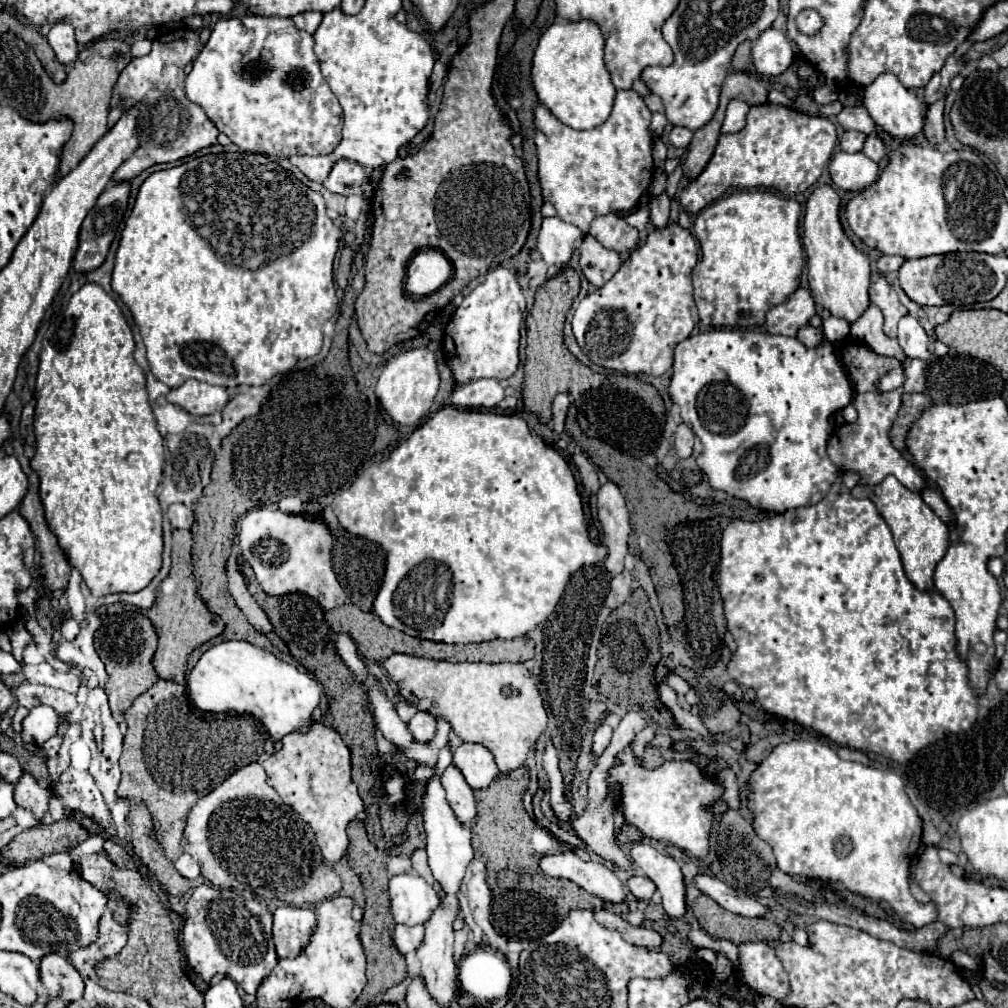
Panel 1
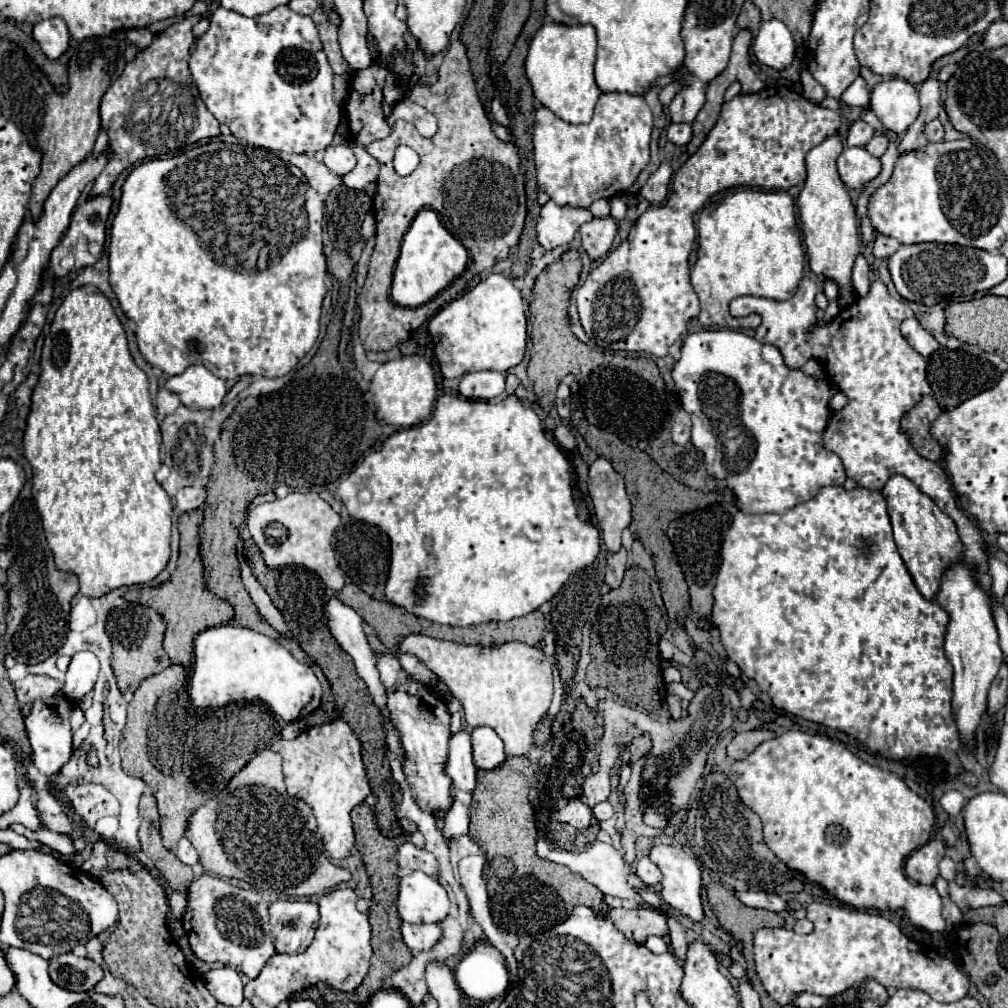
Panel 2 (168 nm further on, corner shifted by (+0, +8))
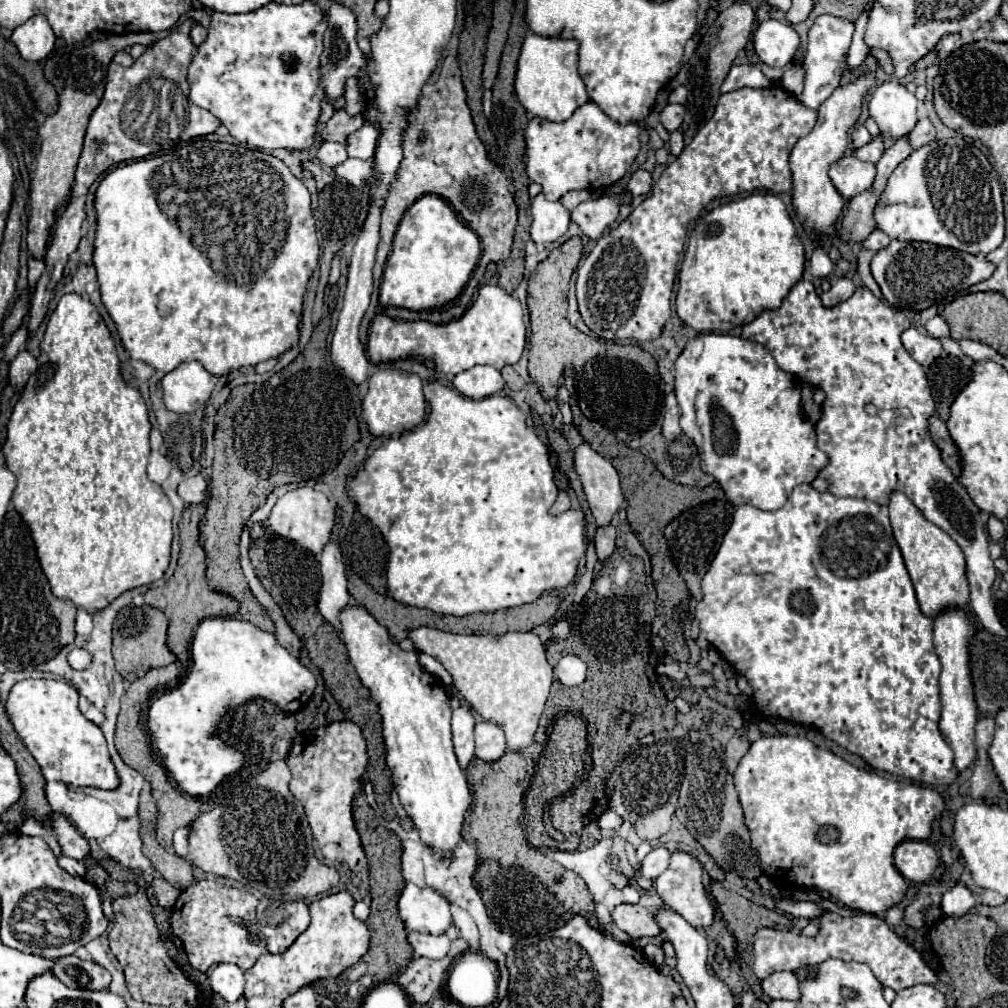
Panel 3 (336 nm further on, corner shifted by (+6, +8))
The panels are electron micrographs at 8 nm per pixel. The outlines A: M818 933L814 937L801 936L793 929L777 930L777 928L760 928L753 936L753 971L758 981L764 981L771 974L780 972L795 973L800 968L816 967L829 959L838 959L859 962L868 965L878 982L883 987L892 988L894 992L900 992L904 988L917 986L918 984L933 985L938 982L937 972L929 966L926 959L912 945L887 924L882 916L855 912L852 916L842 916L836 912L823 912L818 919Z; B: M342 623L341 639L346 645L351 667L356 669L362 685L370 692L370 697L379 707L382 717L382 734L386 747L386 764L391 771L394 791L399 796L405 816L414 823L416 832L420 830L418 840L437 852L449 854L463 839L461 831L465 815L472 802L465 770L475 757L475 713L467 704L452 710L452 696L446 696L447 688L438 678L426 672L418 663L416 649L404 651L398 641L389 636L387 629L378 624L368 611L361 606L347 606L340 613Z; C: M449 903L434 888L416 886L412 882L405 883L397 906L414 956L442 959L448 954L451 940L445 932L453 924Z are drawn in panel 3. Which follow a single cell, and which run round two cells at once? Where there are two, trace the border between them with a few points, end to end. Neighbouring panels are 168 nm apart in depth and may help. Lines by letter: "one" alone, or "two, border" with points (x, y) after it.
A: one
B: two, border (453, 710), (450, 715), (452, 749), (458, 765), (464, 771)
C: two, border (407, 931), (415, 930), (432, 934), (444, 933)

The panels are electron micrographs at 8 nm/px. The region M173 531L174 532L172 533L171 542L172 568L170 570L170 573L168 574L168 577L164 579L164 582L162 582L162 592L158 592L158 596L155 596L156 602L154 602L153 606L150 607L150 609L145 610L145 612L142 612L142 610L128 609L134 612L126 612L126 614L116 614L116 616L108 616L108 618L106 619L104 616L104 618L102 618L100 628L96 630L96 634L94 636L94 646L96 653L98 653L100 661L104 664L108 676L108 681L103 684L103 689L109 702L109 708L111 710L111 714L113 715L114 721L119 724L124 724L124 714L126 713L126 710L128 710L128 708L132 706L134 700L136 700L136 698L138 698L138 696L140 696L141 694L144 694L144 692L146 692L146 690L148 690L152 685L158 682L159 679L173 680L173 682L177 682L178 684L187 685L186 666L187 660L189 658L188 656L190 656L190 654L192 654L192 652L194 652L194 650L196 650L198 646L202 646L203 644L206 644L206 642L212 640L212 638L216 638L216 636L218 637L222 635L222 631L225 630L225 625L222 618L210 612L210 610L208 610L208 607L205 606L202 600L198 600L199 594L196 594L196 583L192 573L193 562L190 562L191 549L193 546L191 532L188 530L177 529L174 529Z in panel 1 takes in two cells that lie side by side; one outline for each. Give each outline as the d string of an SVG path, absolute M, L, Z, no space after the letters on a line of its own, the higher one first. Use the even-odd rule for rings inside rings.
M174 529L171 542L172 568L168 577L162 582L162 592L155 596L156 602L145 615L152 621L158 637L157 649L153 657L153 668L161 680L173 680L178 684L187 685L188 656L206 642L222 635L225 625L220 616L213 614L208 607L198 600L196 583L193 577L193 562L190 562L193 539L188 530Z
M128 610L134 612L116 614L106 619L104 616L94 636L96 653L104 664L108 676L103 689L114 721L119 724L124 724L124 714L134 700L159 680L152 662L158 644L156 630L142 610Z

